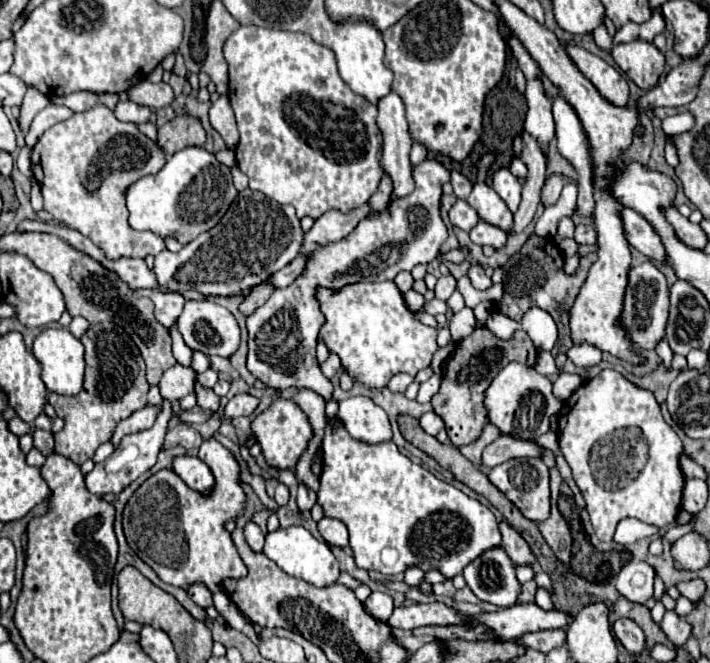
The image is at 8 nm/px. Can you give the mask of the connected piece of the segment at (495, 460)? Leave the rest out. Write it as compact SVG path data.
M502 435L490 443L482 453L482 467L492 469L514 457L542 457L544 449L536 441L516 439L512 435Z

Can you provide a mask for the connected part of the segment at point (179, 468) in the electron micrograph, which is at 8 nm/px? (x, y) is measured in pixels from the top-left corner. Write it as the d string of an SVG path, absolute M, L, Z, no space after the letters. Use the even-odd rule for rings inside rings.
M178 455L178 457L174 457L172 471L188 487L192 487L192 489L196 489L200 493L208 493L212 489L212 485L214 485L212 471L198 457L190 457L190 455Z

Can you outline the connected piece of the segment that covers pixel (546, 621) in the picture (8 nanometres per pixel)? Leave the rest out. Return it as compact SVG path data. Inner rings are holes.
M520 603L506 607L498 613L486 613L472 619L474 623L484 623L492 629L496 639L514 641L524 633L542 631L542 629L566 629L572 623L572 617L560 609L540 609L536 603Z

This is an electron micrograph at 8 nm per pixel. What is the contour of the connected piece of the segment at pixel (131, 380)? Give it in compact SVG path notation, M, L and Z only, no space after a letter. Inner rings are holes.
M102 321L90 325L80 341L86 349L84 389L74 397L62 397L56 393L48 395L48 401L54 405L56 415L66 421L64 429L54 435L54 453L68 457L76 465L92 459L96 449L102 443L110 441L114 427L146 405L146 395L150 389L146 381L144 359L130 335L122 331L122 327L110 321Z

